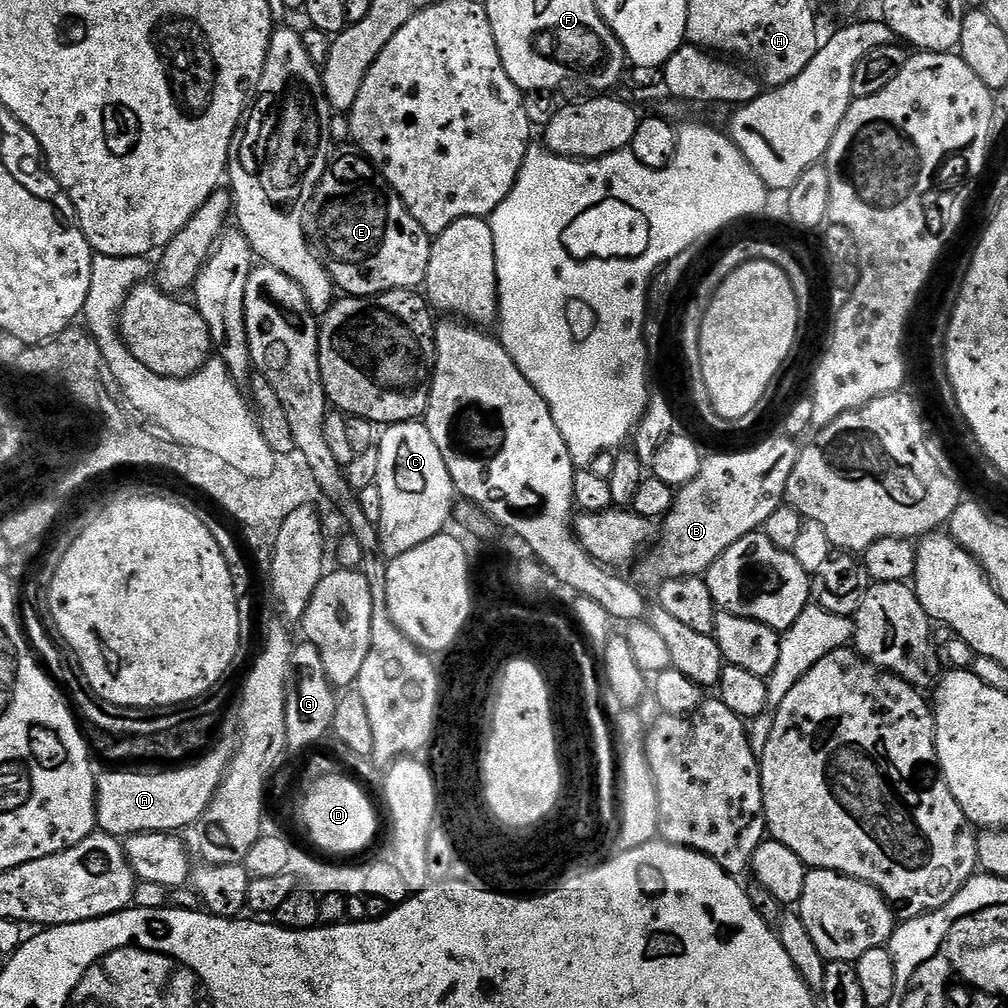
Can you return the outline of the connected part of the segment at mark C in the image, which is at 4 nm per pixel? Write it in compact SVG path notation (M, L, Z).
M407 420L401 424L389 424L379 433L378 443L378 474L375 484L382 498L382 518L378 529L380 546L386 557L401 556L406 550L414 550L414 546L422 546L430 538L441 535L444 528L454 516L454 505L458 493L450 478L450 470L446 470L446 462L434 438L430 438L430 430L420 420Z

